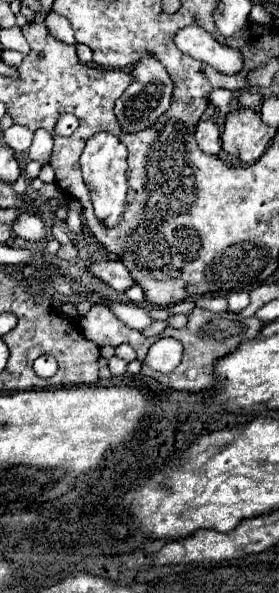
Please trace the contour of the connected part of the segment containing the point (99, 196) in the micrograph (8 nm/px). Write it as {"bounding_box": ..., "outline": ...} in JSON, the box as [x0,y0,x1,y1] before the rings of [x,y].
{"bounding_box":[80,132,126,226],"outline":[[[98,132],[86,142],[86,148],[80,156],[80,164],[84,184],[90,190],[90,200],[94,204],[96,216],[106,226],[116,226],[120,222],[122,208],[126,202],[126,146],[114,134]]]}

